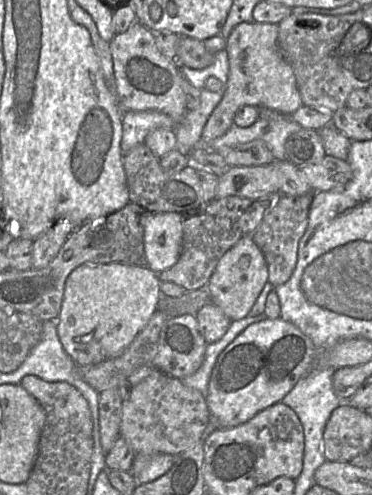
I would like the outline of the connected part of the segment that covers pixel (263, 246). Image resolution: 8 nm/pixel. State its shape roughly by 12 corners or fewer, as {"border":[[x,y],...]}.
{"border":[[313,192],[282,195],[251,235],[275,287],[291,277]]}

